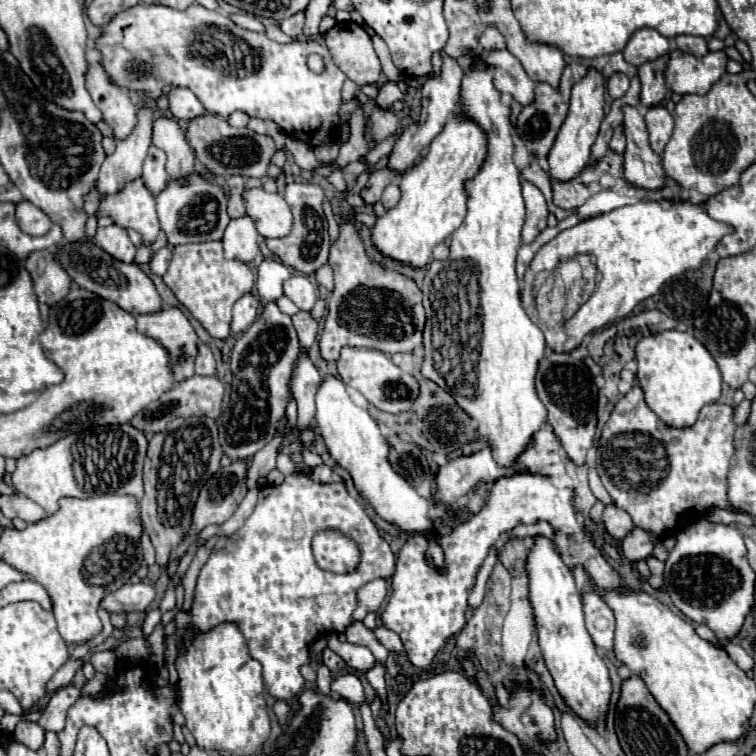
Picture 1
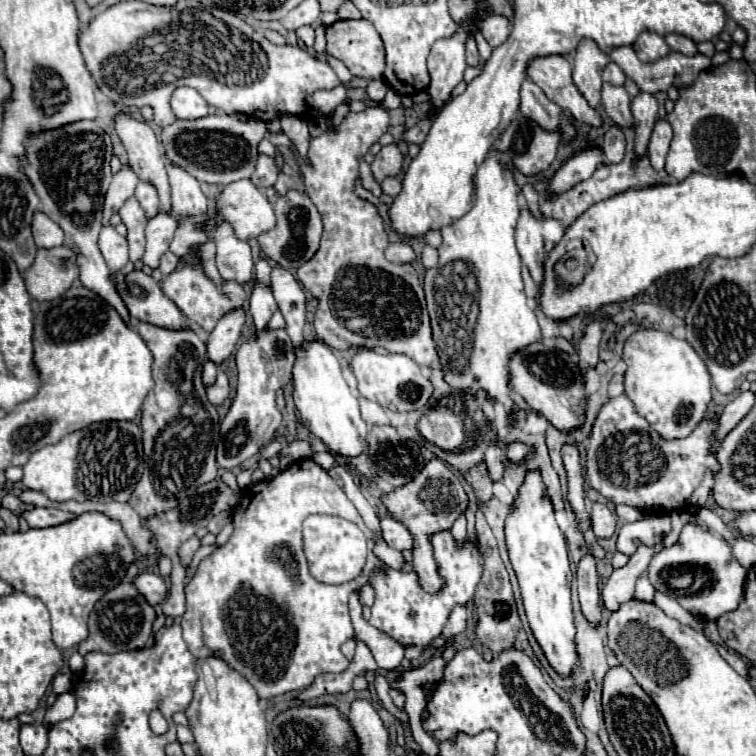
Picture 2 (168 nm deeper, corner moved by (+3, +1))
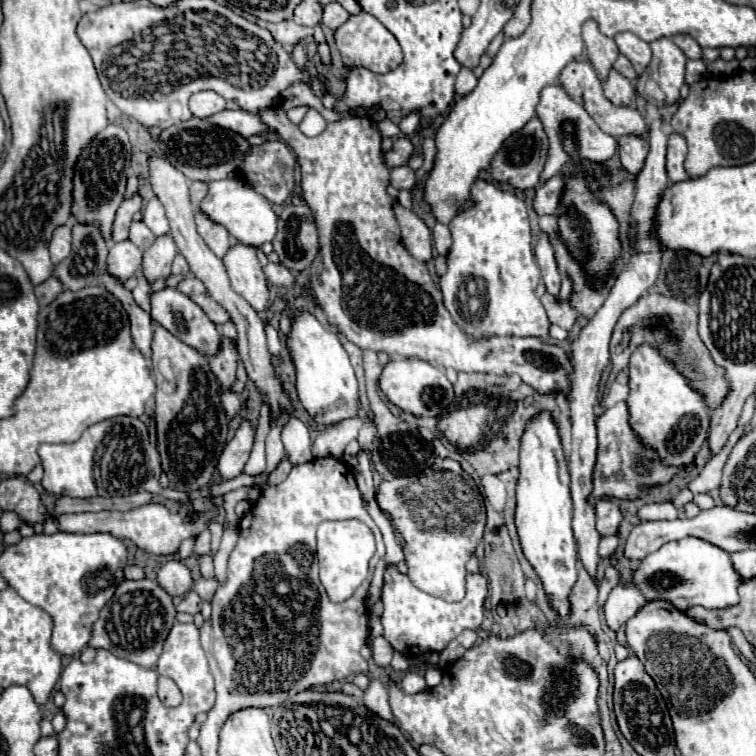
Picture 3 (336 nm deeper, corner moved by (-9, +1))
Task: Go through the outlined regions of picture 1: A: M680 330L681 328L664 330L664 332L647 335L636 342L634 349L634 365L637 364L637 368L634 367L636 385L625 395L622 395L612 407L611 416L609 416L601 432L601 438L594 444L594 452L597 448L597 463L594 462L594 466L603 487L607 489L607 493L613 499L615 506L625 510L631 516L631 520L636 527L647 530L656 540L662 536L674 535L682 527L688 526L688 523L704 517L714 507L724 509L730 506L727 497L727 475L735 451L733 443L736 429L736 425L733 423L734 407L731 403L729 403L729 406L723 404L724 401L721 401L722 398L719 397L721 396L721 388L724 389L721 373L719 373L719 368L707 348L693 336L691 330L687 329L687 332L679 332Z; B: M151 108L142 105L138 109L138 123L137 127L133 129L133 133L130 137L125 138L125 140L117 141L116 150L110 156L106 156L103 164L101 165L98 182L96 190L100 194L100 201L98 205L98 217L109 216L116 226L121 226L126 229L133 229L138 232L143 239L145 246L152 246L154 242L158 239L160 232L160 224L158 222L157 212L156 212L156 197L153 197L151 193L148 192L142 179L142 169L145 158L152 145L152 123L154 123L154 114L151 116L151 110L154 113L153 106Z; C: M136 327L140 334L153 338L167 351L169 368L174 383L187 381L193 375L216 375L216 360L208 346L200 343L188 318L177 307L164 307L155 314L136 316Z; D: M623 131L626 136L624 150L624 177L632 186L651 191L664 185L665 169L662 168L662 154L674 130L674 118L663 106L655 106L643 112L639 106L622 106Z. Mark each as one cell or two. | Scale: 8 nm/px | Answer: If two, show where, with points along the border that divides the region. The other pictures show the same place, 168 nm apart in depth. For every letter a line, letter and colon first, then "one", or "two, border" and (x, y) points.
A: two, border (636, 385), (642, 391), (644, 402), (672, 427), (689, 427), (707, 403), (721, 401)
B: two, border (141, 177), (129, 181), (117, 193), (112, 193), (101, 199)
C: two, border (199, 342), (194, 360), (194, 372), (196, 374)
D: two, border (643, 112), (648, 143), (654, 151), (661, 155)

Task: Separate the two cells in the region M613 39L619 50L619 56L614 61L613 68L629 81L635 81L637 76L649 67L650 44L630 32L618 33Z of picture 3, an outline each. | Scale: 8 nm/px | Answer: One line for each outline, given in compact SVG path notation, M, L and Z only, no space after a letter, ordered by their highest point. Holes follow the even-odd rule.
M630 32L618 33L613 37L619 54L626 56L634 66L637 75L649 67L651 61L650 44Z
M619 54L618 58L616 58L616 61L614 61L613 68L617 69L618 72L621 75L624 75L624 77L628 78L629 81L635 81L638 76L634 66L632 63L630 63L630 60L628 60L626 56L622 54Z

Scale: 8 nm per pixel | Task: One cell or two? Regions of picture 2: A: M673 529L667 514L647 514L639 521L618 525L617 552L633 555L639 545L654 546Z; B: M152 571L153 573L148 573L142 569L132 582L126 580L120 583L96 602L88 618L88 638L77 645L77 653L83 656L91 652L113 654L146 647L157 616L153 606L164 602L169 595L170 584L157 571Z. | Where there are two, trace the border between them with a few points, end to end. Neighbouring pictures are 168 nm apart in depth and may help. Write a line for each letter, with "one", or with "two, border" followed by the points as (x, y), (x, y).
A: one
B: two, border (132, 581), (139, 594), (152, 606)

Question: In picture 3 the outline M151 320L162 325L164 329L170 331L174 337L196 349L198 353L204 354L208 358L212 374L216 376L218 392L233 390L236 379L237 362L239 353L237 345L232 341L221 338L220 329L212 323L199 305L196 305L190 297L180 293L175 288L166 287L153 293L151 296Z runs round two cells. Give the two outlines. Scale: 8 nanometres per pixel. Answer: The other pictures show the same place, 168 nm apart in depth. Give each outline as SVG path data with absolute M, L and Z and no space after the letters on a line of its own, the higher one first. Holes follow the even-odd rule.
M166 287L153 293L151 296L151 320L156 324L162 325L164 329L170 331L174 337L196 349L198 353L204 354L204 357L213 357L221 349L220 329L215 323L212 323L208 316L199 305L196 305L190 297L180 293L175 288Z
M221 338L220 351L208 358L212 374L216 376L218 392L233 390L238 361L237 345L226 338Z

